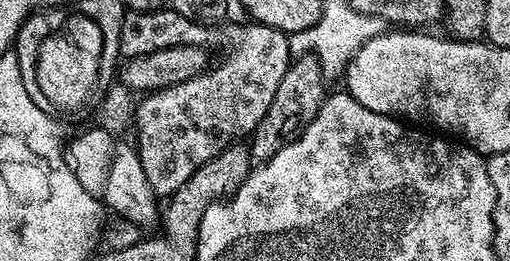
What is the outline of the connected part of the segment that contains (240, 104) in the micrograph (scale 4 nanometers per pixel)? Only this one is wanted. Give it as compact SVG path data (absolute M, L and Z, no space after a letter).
M247 22L236 24L224 32L224 57L220 65L209 67L207 72L195 76L190 82L179 84L168 93L168 100L164 98L144 98L134 110L134 125L136 124L136 140L138 153L141 158L142 169L146 172L150 186L157 197L172 196L210 158L214 158L229 144L241 138L251 137L258 122L270 107L287 68L294 59L289 33L278 30L274 26Z

